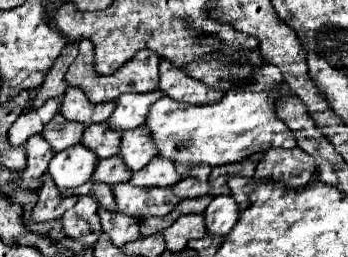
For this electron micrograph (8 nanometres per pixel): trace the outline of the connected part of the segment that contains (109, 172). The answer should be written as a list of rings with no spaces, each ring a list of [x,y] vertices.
[[[119,155],[101,159],[91,177],[91,181],[103,181],[107,185],[117,185],[117,183],[123,183],[129,179],[131,179],[131,171],[127,171],[127,167],[123,167],[123,159],[119,159]]]

